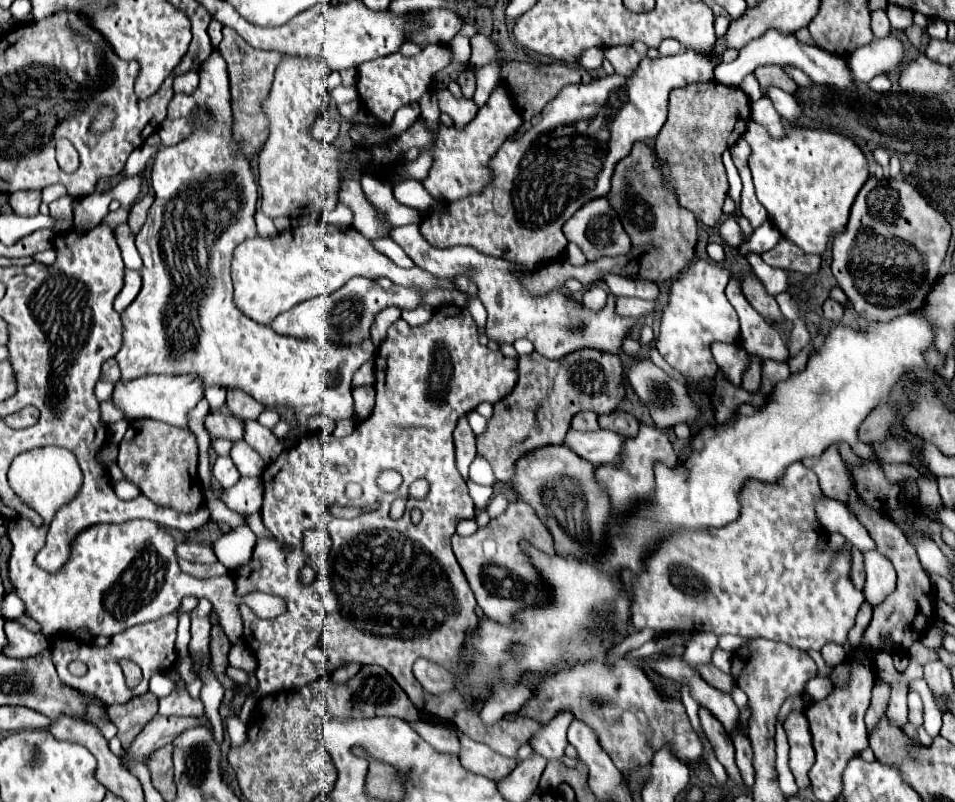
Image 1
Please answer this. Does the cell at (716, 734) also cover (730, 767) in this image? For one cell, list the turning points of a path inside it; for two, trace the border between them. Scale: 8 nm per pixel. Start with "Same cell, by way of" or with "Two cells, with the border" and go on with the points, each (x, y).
Same cell, by way of (723, 751)

